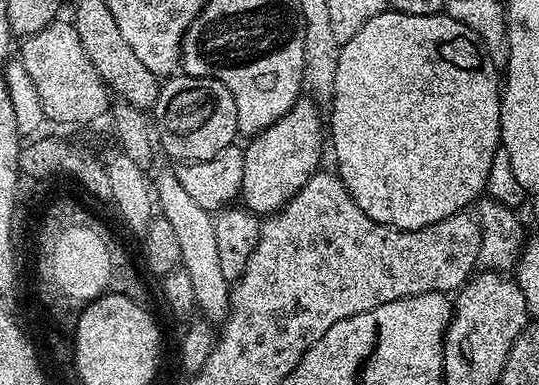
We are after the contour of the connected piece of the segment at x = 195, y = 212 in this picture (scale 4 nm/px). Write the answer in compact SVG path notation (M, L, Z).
M176 171L161 172L155 176L155 204L160 215L171 222L175 230L179 250L181 251L181 265L187 278L191 278L191 286L195 290L196 309L204 319L210 322L224 321L229 312L229 297L231 282L223 278L223 270L219 263L217 243L215 243L215 216L214 213L203 210L187 190L179 182Z

